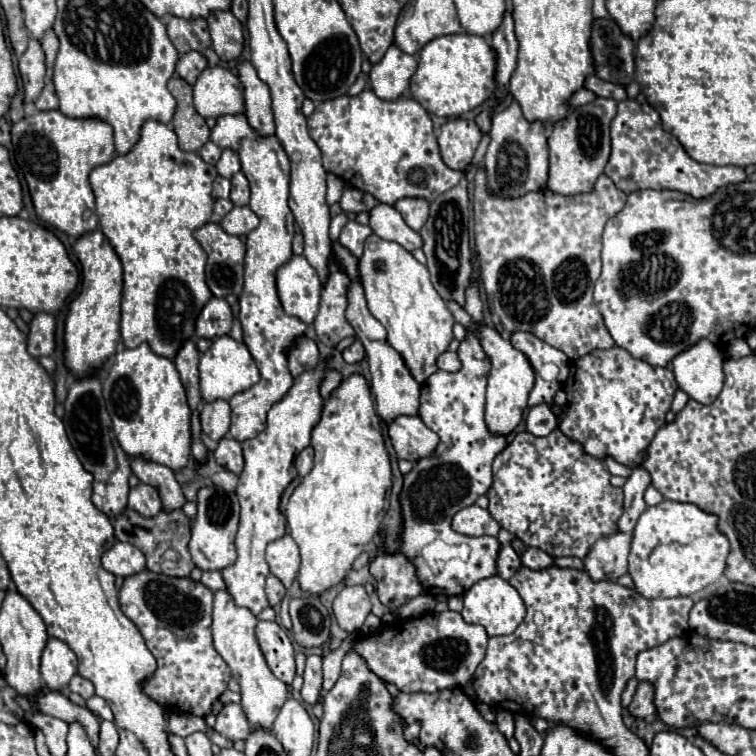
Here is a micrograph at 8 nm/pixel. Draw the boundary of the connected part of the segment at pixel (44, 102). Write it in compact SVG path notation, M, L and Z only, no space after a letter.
M51 80L45 82L45 88L43 88L41 96L37 98L35 106L37 106L37 110L57 110L59 108L59 100L57 100L57 94L55 94Z

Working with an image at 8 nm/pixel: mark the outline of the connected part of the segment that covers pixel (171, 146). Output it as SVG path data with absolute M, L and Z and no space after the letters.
M149 120L143 126L141 140L129 154L117 156L113 162L97 166L91 172L99 228L123 264L121 338L127 348L147 342L155 354L173 360L179 346L195 336L197 316L213 294L205 282L207 254L193 238L193 230L210 221L213 210L211 184L215 178L215 166L203 162L199 154L183 152L177 146L175 132L157 120Z

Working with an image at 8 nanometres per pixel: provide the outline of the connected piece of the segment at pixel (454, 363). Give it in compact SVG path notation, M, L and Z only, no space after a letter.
M445 350L445 352L437 358L437 366L439 366L441 370L447 370L447 372L457 372L457 370L461 368L461 362L459 362L459 358L457 358L455 352Z

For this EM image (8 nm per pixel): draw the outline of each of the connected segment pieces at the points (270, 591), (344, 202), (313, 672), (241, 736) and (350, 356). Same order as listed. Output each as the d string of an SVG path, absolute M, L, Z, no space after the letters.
M269 574L267 576L267 584L265 584L265 592L267 592L267 600L269 600L269 604L271 606L275 606L275 604L279 604L281 600L283 600L283 596L285 596L285 586L279 582L279 578L275 578L273 574Z
M347 188L345 190L345 194L343 194L343 198L341 198L341 208L343 208L343 212L369 212L373 207L375 207L379 202L371 196L371 194L367 194L367 192L361 192L361 190L357 190L357 188Z
M307 656L307 666L303 672L303 688L301 688L301 696L303 702L307 704L317 704L321 698L321 690L323 690L323 674L321 674L321 656Z
M225 704L217 714L217 722L213 728L229 740L245 740L247 734L251 734L251 724L247 722L239 704Z
M355 340L353 346L349 346L349 348L343 352L343 358L345 358L345 362L349 362L349 364L357 364L357 362L361 362L361 360L365 358L363 344L361 344L359 340Z

